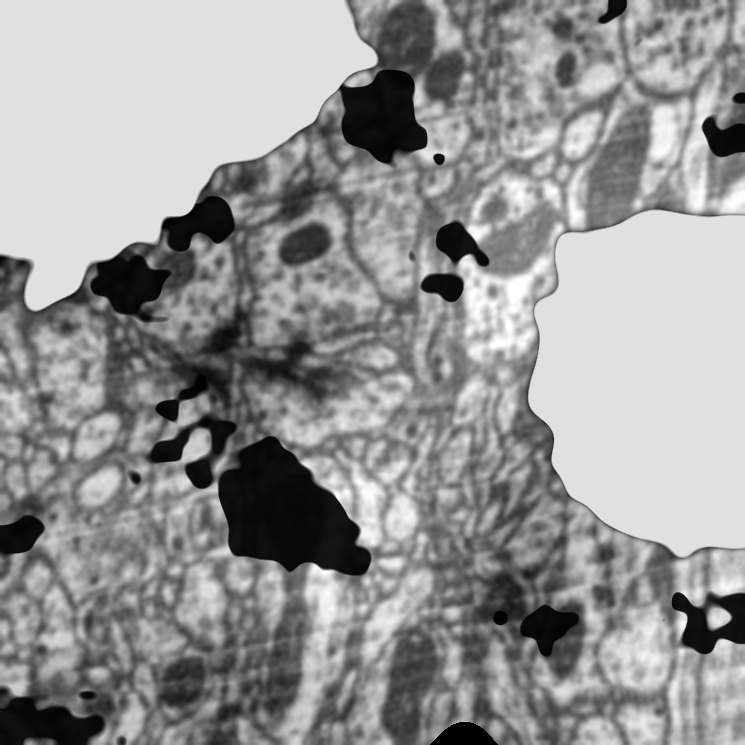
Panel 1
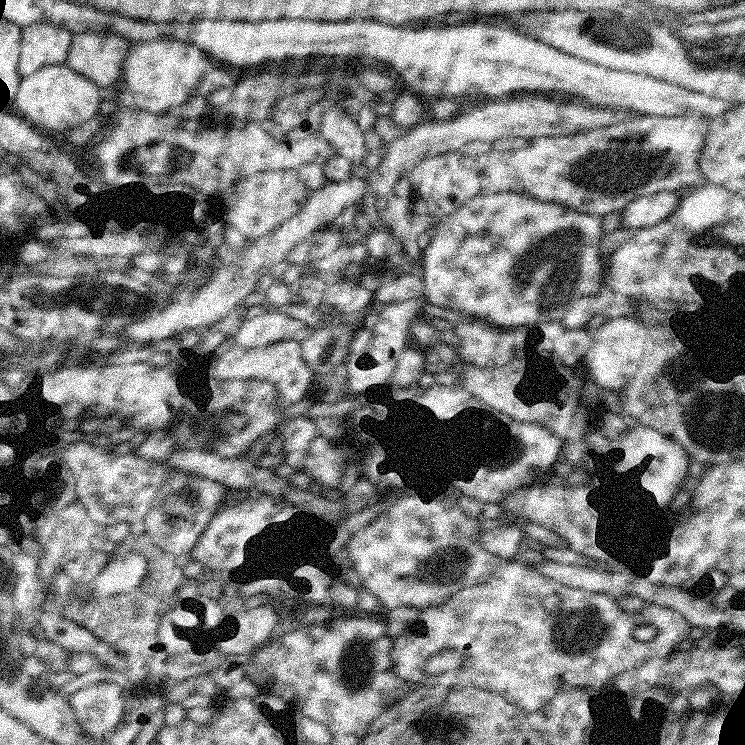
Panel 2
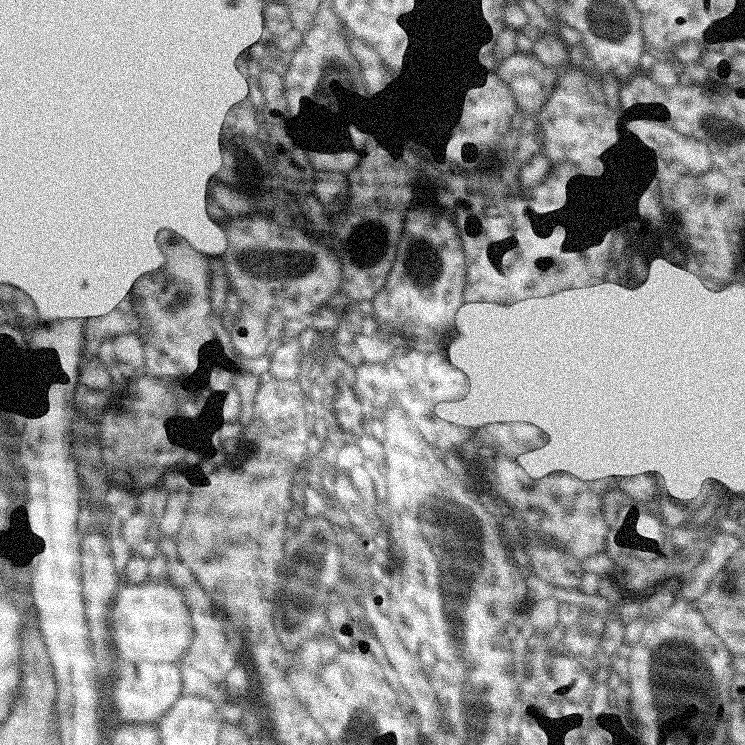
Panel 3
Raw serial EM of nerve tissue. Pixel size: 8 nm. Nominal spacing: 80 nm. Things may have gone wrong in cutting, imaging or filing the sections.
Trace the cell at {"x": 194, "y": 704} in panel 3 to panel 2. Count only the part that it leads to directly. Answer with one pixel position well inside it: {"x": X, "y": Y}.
{"x": 53, "y": 101}

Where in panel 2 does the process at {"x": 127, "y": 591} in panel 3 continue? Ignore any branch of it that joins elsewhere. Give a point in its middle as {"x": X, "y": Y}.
{"x": 166, "y": 72}

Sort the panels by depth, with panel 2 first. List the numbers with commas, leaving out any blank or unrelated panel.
2, 1, 3

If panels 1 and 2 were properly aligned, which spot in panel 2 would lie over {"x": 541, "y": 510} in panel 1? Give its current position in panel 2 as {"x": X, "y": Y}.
{"x": 297, "y": 200}

